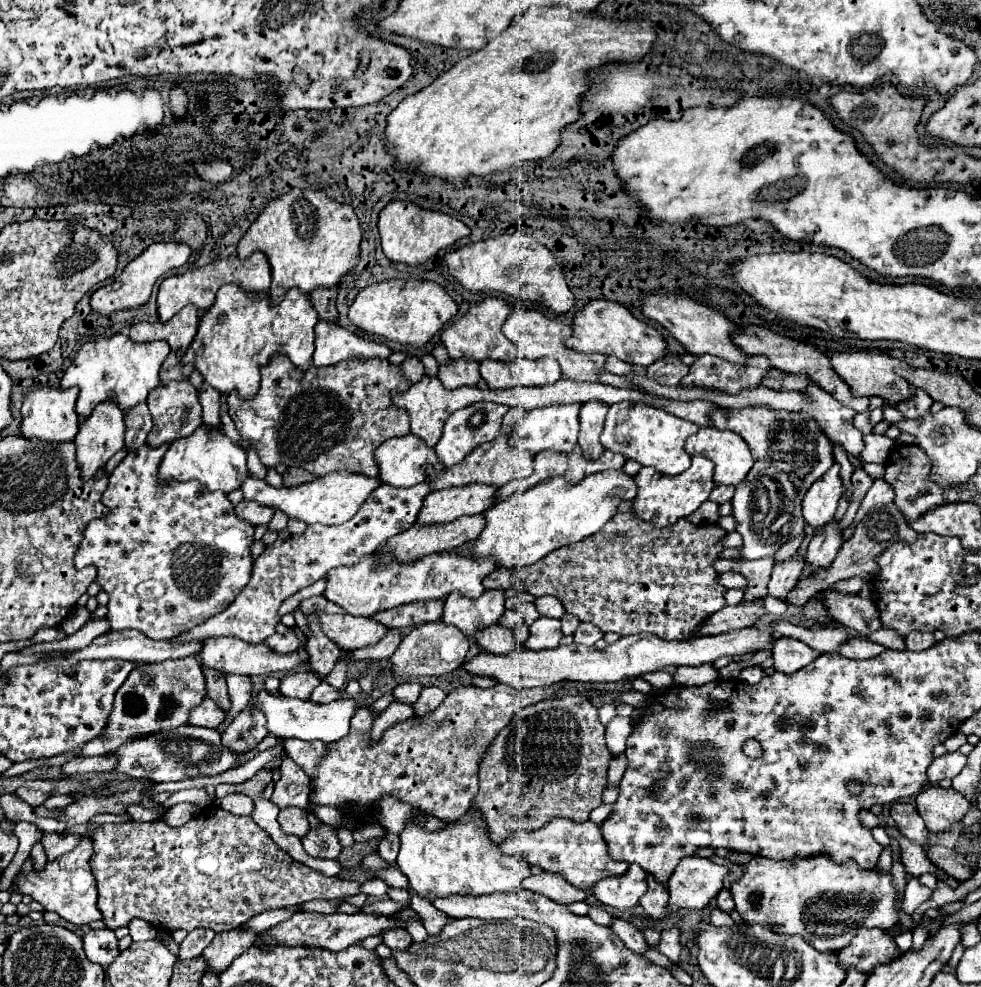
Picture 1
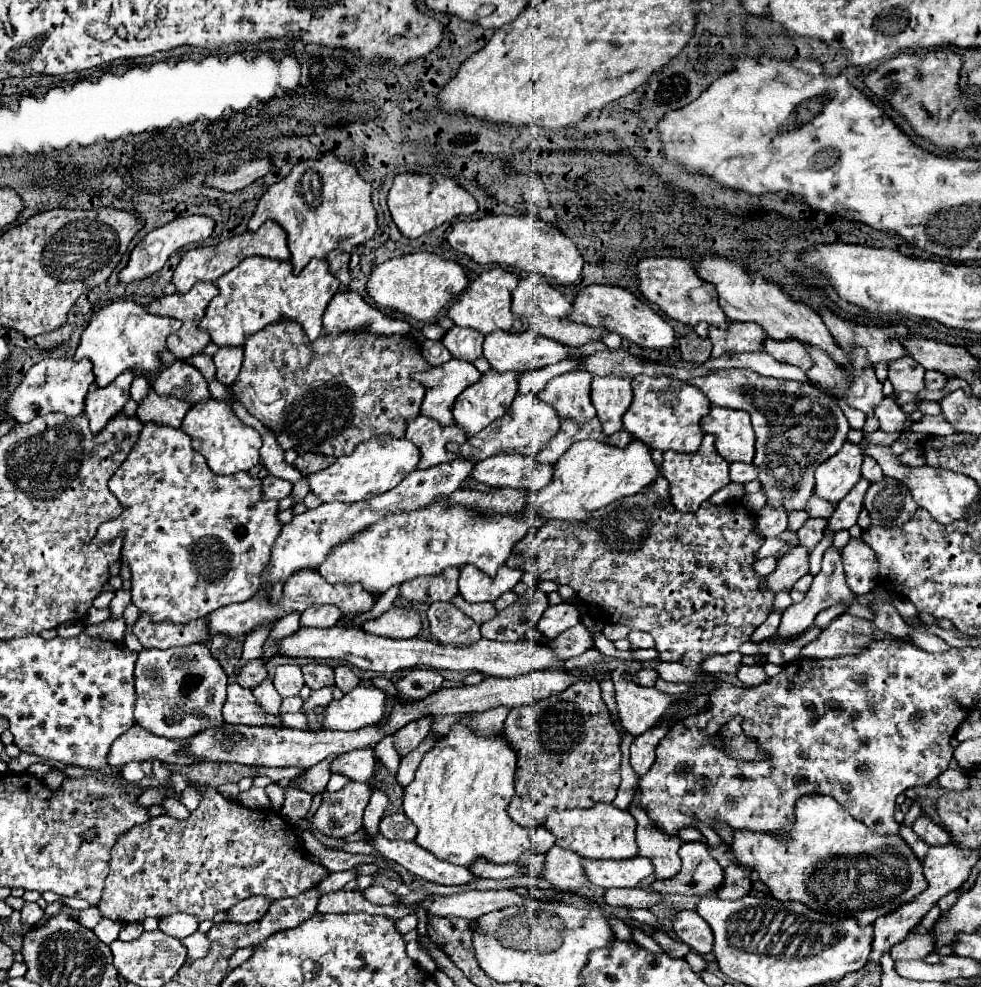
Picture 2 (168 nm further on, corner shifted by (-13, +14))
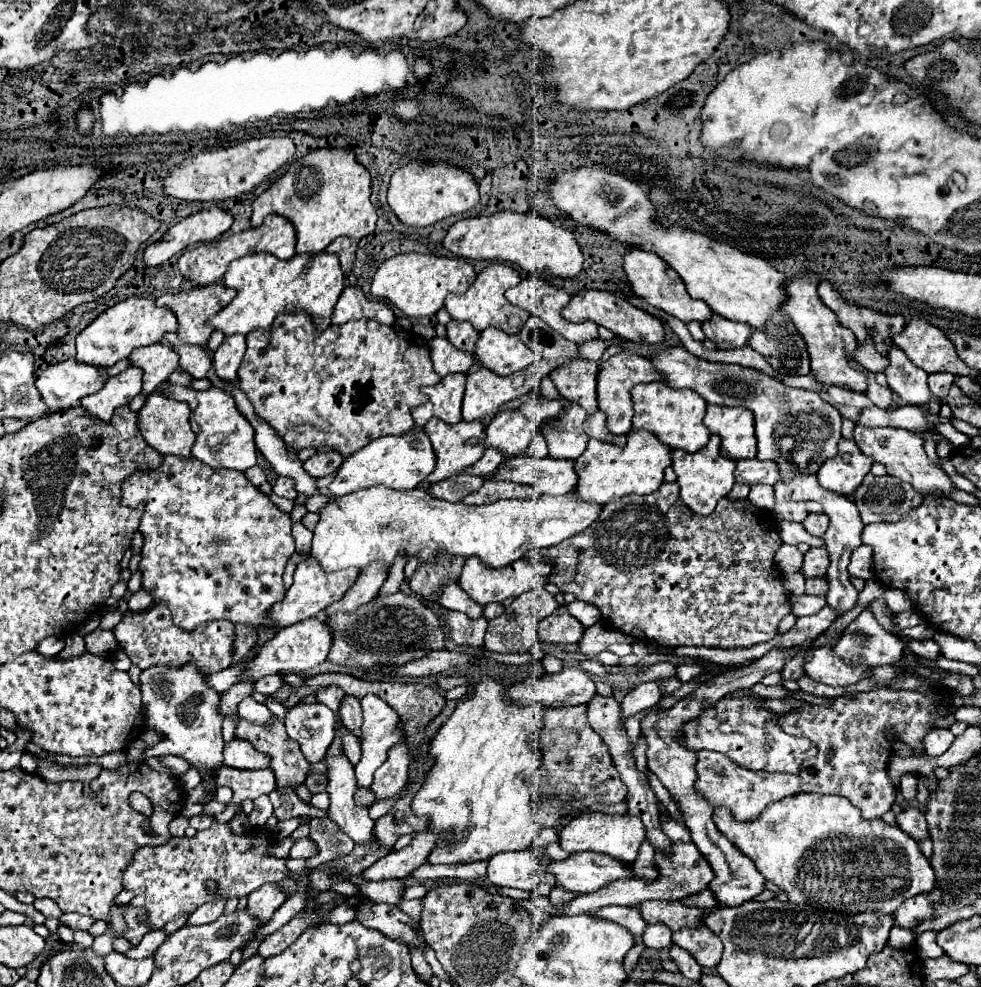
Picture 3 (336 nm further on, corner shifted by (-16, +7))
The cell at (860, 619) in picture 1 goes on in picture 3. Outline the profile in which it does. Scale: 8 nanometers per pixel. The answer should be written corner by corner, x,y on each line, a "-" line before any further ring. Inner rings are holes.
906,639
906,645
912,649
912,653
918,659
924,659
924,661
934,661
940,655
940,649
938,649
938,645
932,639
924,639
924,641

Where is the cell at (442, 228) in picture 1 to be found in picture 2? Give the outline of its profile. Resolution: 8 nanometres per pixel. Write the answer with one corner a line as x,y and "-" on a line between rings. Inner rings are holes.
399,174
387,194
387,206
393,222
407,238
419,238
421,234
427,234
433,228
441,226
443,222
477,212
475,198
453,178
445,178
439,174

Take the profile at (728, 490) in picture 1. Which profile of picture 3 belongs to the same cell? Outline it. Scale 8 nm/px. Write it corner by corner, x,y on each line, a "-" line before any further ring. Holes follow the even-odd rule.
738,461
736,463
736,471
734,477
738,483
744,485
756,485
756,483
766,483
766,485
774,485
780,481
778,475
778,467
774,461

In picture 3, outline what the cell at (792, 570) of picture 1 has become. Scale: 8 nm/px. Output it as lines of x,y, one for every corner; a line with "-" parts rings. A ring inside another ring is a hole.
810,513
806,519
804,519
804,529
814,535
814,537
824,537
826,529
828,529
828,517
824,513

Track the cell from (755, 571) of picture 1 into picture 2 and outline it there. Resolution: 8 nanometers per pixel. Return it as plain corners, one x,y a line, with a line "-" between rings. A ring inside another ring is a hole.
793,510
793,512
789,512
789,530
797,532
797,530
805,524
807,518
809,518
809,516
807,516
805,510

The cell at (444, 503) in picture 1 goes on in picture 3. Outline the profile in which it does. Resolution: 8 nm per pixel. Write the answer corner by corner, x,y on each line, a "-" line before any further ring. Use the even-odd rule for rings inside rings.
530,455
502,461
498,471
488,479
532,485
540,495
564,495
570,493
576,485
574,461
552,457
544,457
538,461

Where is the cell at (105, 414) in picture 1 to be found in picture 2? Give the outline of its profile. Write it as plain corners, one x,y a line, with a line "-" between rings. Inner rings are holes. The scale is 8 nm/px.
119,374
105,388
91,388
89,398
85,398
85,414
91,424
91,432
97,434
105,428
105,424
123,410
129,400
129,386
135,374

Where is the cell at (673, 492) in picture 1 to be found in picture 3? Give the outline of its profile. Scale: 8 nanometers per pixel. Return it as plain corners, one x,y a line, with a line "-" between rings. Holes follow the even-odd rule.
712,435
708,445
700,449
700,453
684,453
672,451
672,467
676,473
676,483
680,485
680,499
684,505
696,515
710,515
718,503
718,499
726,497
734,485
734,465
736,461
728,461
720,457
720,437

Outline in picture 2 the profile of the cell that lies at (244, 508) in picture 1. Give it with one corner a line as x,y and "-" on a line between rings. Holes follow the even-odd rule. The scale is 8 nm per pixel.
267,476
265,480
263,480
263,496
269,500
281,500
281,498
285,498
285,496
289,496
291,494
291,488
293,488
293,484
291,482
287,482
287,480
281,480
281,478
277,478
277,476

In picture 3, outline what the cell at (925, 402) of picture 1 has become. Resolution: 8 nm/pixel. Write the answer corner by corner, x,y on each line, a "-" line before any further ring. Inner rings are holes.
934,373
928,377
928,385
932,389
932,393
940,399
944,399
952,387
952,381
954,381
954,375
952,373

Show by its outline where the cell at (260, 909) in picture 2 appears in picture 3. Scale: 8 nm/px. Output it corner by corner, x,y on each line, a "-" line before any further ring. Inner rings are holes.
264,885
264,887
256,889
256,893
250,893
246,911
248,911
260,925
264,925
266,921
270,921
270,917
274,915
274,911
276,911
284,901
286,901
286,897
284,897
284,893
280,893
280,889
276,889
276,885

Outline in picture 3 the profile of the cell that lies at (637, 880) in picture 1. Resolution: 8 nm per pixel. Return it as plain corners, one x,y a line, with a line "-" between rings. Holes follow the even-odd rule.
574,853
564,861
550,863
548,873
574,893
594,893
618,879
634,879
628,865
610,857
596,857
596,853

